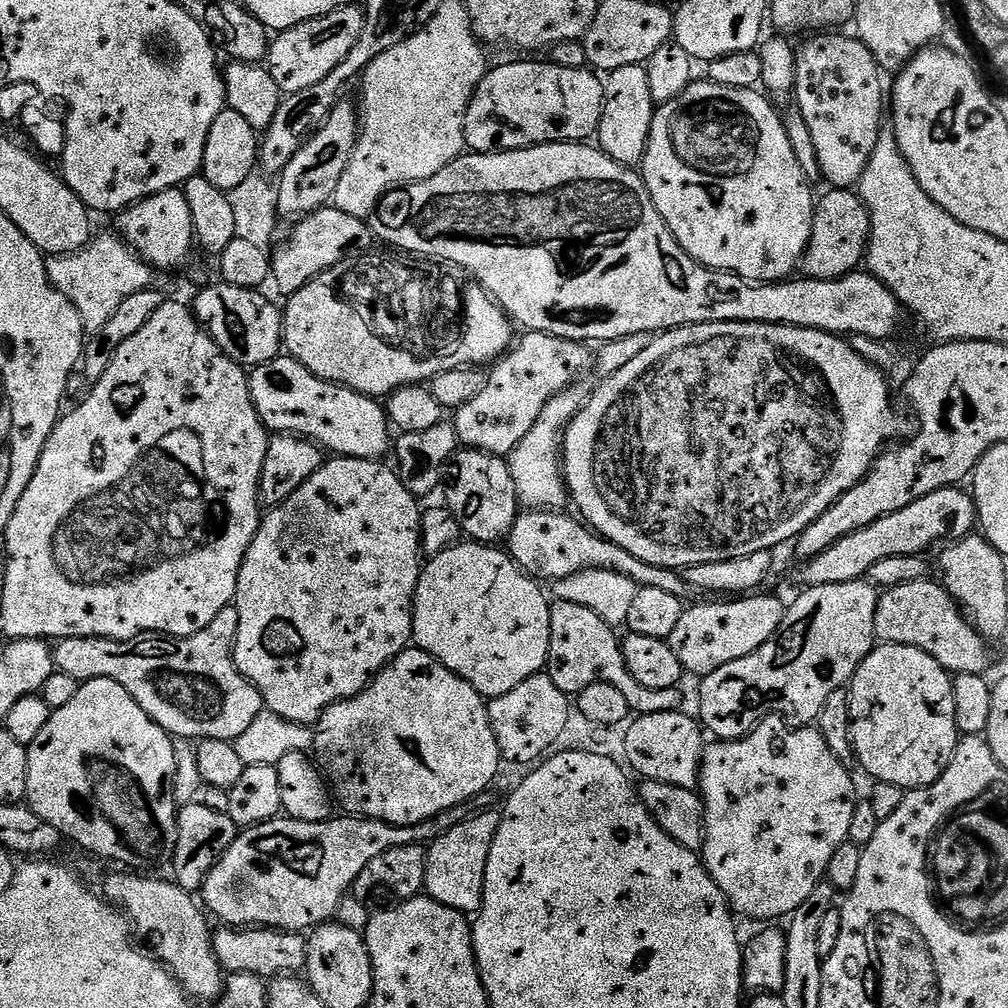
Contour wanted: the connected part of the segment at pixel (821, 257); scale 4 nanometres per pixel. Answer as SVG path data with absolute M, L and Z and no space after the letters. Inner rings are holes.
M828 190L828 193L824 197L817 199L814 204L814 211L812 213L812 233L810 234L810 242L808 248L804 252L804 259L802 261L802 272L809 280L841 280L843 276L850 275L851 272L857 271L865 263L866 253L868 246L872 238L872 216L868 212L867 206L865 206L863 200L859 195L852 190Z

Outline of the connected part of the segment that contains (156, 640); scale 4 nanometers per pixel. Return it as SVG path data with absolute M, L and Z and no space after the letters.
M229 606L206 626L206 630L198 630L193 636L169 638L159 634L134 640L107 640L106 638L78 638L68 636L59 641L54 648L54 668L57 672L70 674L70 678L78 681L110 678L118 682L142 706L142 710L155 724L175 738L181 736L193 742L201 740L227 740L235 742L246 730L250 730L250 722L265 711L264 699L253 684L236 669L236 635L238 634L238 610Z

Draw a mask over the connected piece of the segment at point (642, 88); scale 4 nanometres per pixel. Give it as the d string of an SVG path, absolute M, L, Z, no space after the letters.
M645 65L622 66L622 70L607 73L604 80L604 109L598 133L599 147L614 162L629 166L643 165L652 116L657 107L650 98L650 78Z

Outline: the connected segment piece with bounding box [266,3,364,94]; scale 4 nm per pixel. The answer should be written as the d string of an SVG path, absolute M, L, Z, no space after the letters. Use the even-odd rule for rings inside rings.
M353 3L279 33L271 41L266 67L274 82L278 82L281 93L295 94L318 86L318 82L322 82L326 74L354 50L354 42L362 38L363 25L364 8Z

